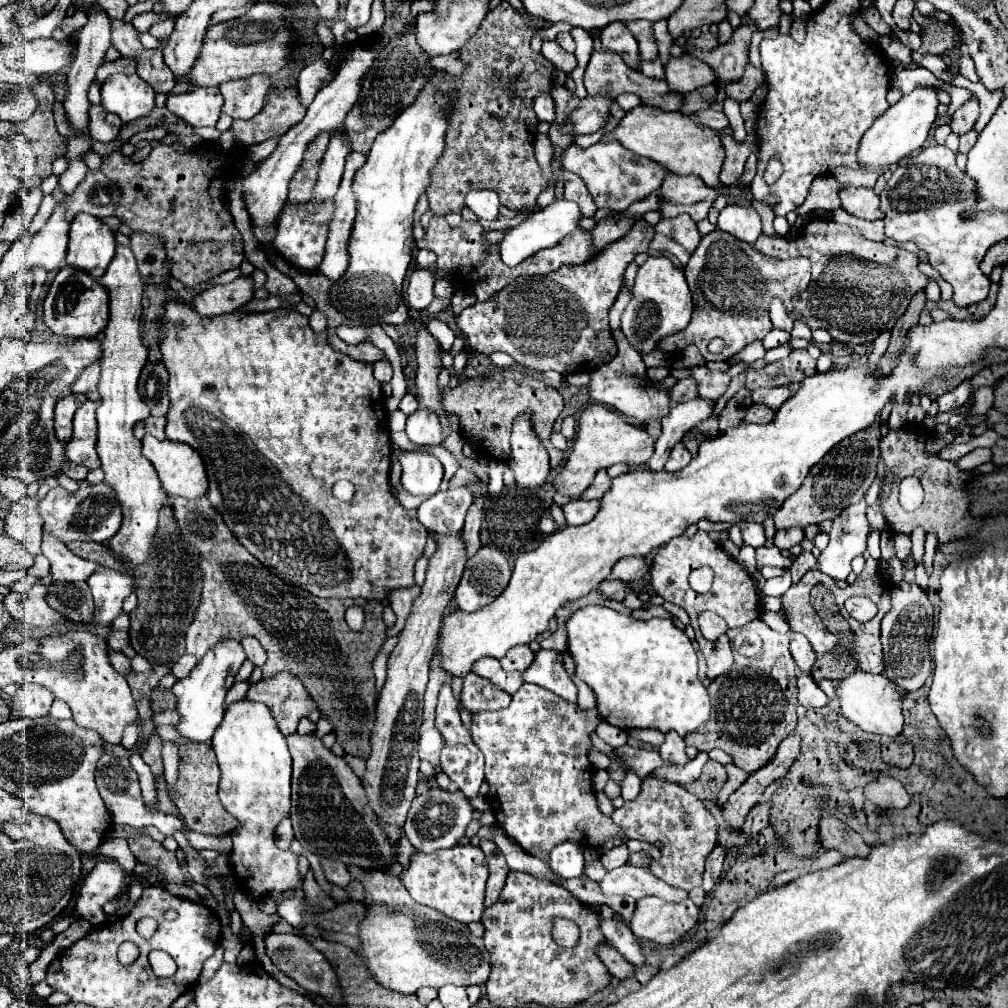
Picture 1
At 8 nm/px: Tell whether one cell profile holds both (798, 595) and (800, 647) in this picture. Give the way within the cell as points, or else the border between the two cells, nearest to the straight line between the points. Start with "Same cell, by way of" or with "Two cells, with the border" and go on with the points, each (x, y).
Two cells, with the border (790, 632), (797, 632), (805, 635), (805, 637), (807, 637), (807, 639), (809, 640), (809, 643), (811, 643), (814, 652), (816, 653)

